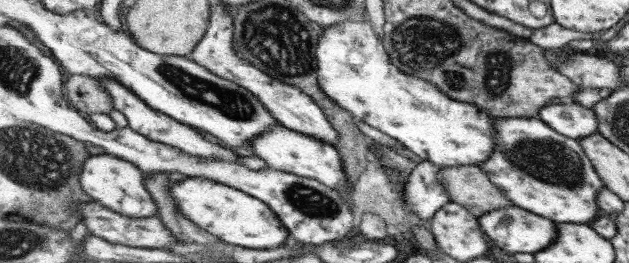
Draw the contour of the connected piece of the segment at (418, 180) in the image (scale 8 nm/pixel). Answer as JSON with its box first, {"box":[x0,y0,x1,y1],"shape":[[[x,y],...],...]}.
{"box":[403,161,451,221],"shape":[[[423,161],[407,175],[407,184],[403,190],[403,201],[407,211],[421,221],[431,220],[435,214],[451,202],[449,193],[443,185],[441,167]]]}

